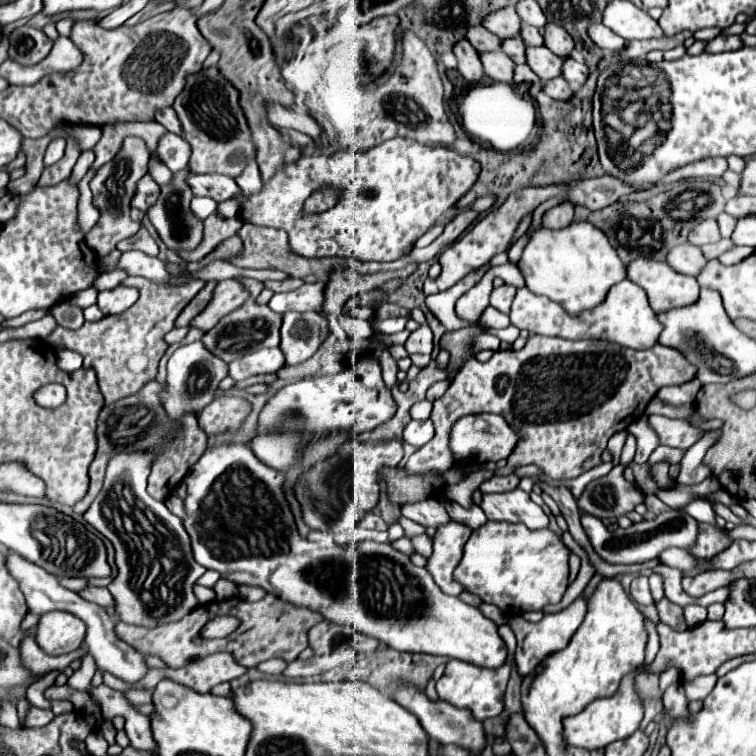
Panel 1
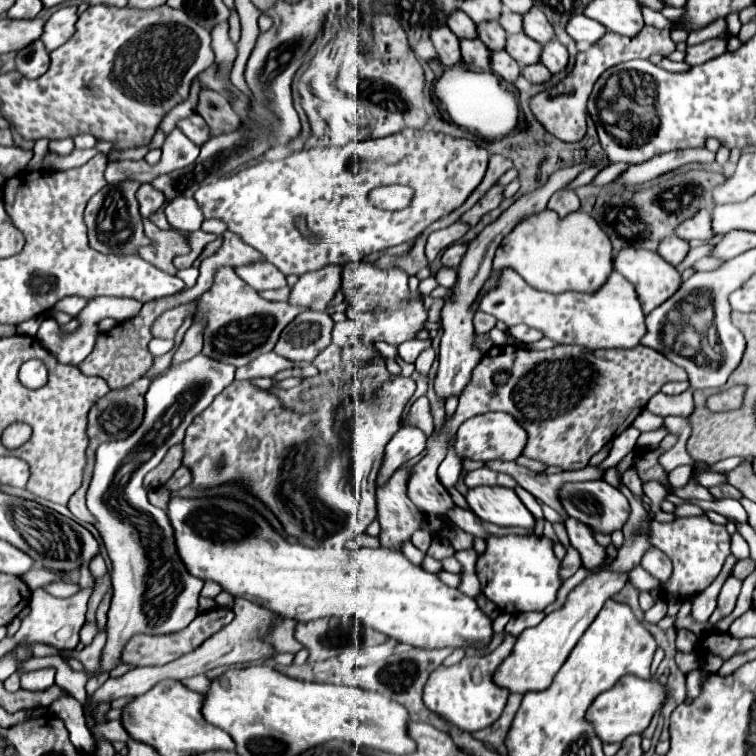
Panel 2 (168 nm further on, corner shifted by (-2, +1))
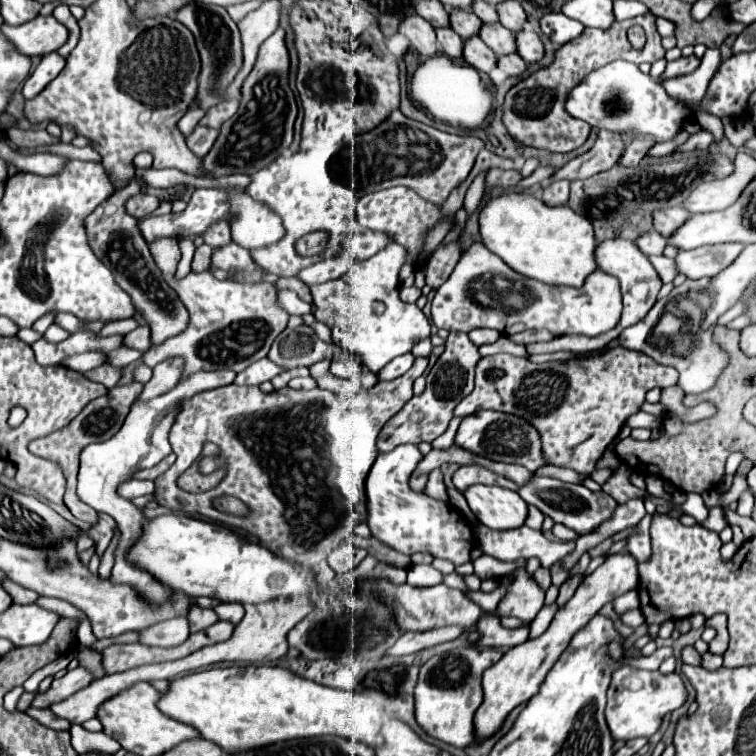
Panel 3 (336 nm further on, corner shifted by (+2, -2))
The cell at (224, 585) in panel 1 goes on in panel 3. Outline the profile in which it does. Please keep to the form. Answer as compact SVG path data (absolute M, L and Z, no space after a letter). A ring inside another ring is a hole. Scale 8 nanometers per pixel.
M222 603L222 605L214 607L214 611L218 613L220 619L230 621L232 625L238 625L242 621L242 615L244 615L244 607L238 603Z

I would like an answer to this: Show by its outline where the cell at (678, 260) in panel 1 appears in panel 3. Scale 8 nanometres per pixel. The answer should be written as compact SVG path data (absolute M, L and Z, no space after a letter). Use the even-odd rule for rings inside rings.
M646 231L646 235L640 235L634 243L648 257L650 255L662 255L662 251L666 247L666 239L662 235L658 235L656 231Z

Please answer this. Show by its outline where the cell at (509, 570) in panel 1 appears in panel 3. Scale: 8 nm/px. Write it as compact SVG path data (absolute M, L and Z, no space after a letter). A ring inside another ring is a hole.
M526 569L514 571L514 581L508 587L506 597L498 605L498 613L502 617L518 617L526 623L530 623L536 613L544 605L544 591L538 587L532 575L526 573Z

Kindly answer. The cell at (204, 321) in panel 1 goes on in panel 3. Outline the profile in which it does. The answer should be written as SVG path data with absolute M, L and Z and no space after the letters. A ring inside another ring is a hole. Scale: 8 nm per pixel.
M168 359L158 363L154 367L152 379L144 385L144 391L140 393L138 401L148 401L170 391L180 381L180 373L182 373L182 359Z

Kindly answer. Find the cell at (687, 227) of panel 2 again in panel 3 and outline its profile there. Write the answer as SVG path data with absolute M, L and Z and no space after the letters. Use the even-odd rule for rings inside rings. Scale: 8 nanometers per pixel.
M666 207L666 211L654 211L654 229L662 237L670 237L688 217L690 213L686 213L684 207Z

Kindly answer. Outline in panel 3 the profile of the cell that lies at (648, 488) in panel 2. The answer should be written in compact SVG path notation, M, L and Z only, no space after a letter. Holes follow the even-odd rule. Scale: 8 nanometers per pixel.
M626 551L610 555L592 575L588 575L580 583L574 597L560 611L556 611L556 617L544 635L512 647L508 653L504 653L504 657L498 663L488 667L482 677L484 701L478 707L478 711L474 713L474 727L476 727L474 741L482 743L482 741L490 739L494 733L498 733L502 729L508 713L538 693L546 673L552 669L556 659L568 647L574 633L578 629L582 629L606 603L610 603L618 595L624 595L636 587L638 587L638 561L632 559L632 555Z

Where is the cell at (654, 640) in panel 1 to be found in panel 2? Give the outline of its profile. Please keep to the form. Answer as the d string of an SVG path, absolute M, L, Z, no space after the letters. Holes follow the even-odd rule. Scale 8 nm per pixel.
M622 676L610 690L602 692L588 708L586 720L592 724L596 736L608 744L608 742L622 742L624 738L632 734L640 734L650 724L654 712L662 706L666 700L666 690L660 684L654 684L650 680L642 680L638 676Z

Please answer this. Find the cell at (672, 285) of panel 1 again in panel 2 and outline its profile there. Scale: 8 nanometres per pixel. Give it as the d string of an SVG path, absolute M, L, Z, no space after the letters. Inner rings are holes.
M638 248L620 250L614 256L614 270L634 284L638 298L642 302L644 314L650 314L654 308L658 308L662 302L674 296L674 292L678 292L678 288L682 286L680 272L672 264L666 264L666 260L662 260L656 252L650 252L650 250L638 250Z

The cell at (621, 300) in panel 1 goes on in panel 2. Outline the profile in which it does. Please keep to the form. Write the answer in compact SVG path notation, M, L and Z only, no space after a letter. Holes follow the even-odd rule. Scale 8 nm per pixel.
M500 270L500 284L486 292L480 300L480 310L496 316L506 326L526 324L544 332L546 338L558 344L578 344L588 350L596 348L636 348L646 334L646 316L642 312L634 286L614 272L596 294L564 292L548 294L534 290L514 270Z

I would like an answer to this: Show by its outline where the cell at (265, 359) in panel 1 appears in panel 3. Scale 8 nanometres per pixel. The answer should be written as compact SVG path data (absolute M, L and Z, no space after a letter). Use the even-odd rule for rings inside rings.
M260 359L256 363L252 363L248 369L244 369L242 373L236 375L236 385L260 385L264 381L274 379L278 373L282 373L282 369L272 363L270 359Z

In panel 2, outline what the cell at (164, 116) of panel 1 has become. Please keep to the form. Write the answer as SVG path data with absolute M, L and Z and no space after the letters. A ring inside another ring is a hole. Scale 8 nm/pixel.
M190 114L188 118L178 120L176 126L178 126L192 142L196 142L198 146L210 138L208 128L206 128L206 122L204 122L202 116L198 116L198 114Z

